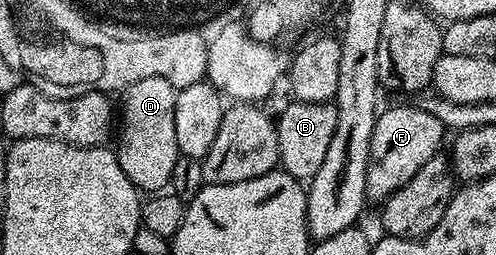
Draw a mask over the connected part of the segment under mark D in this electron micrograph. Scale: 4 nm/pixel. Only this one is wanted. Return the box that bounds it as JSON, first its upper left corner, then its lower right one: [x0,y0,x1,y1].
[115,78,179,192]

